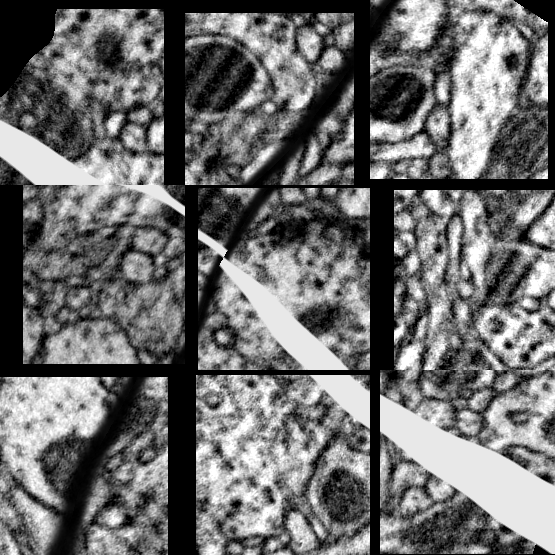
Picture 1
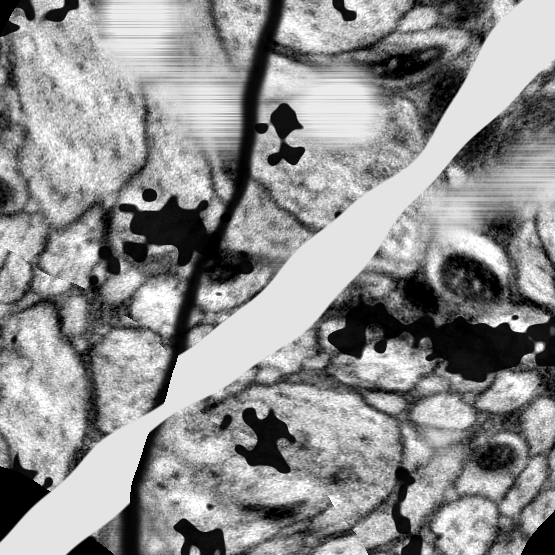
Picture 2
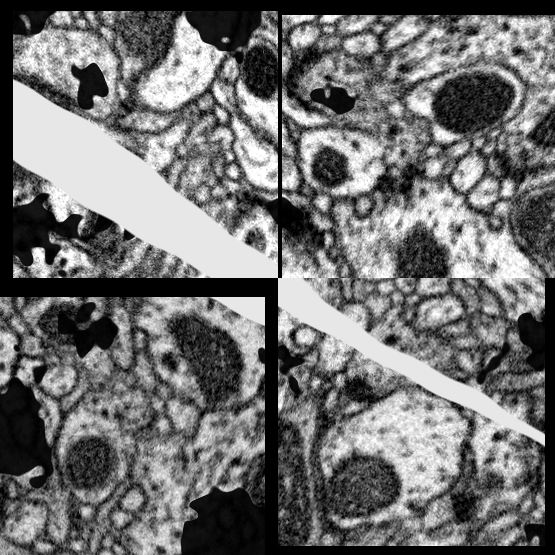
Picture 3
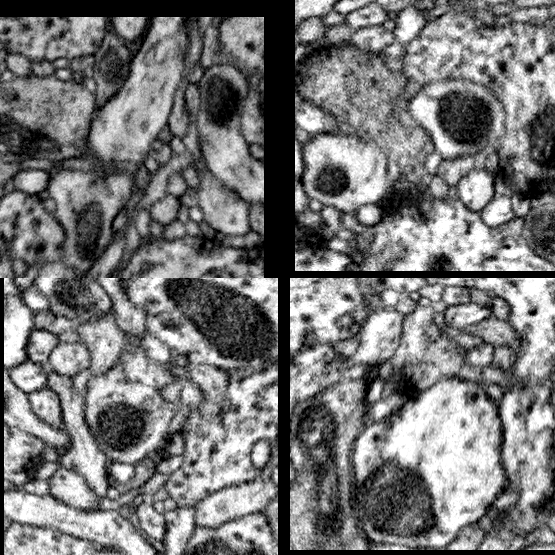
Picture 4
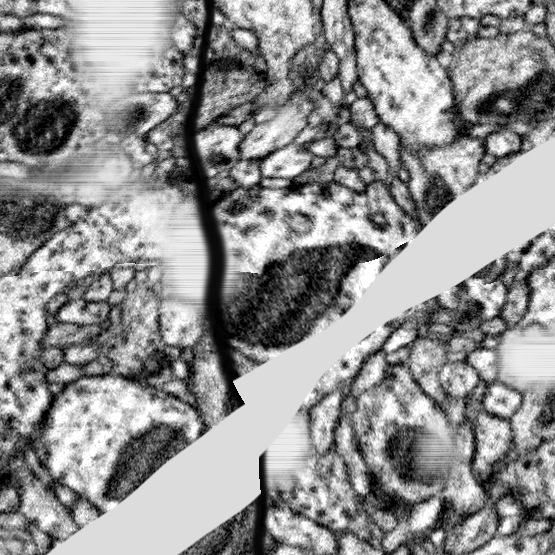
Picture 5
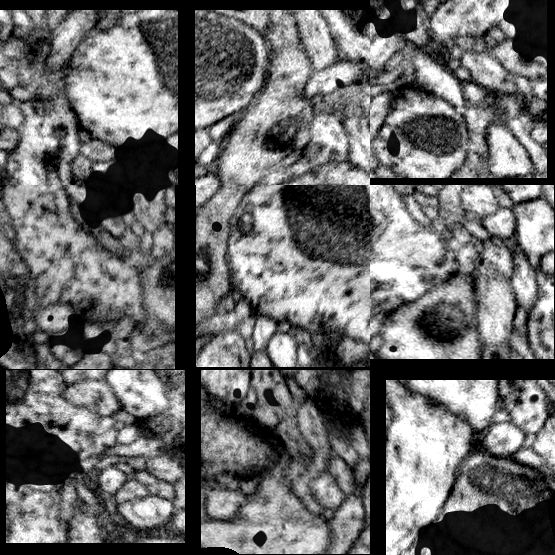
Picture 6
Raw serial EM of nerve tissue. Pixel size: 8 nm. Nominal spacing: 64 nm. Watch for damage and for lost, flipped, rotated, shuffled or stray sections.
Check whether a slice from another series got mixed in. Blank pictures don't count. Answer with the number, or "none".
2

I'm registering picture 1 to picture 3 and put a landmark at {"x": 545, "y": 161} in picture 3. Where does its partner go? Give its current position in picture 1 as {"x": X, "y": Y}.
{"x": 95, "y": 85}

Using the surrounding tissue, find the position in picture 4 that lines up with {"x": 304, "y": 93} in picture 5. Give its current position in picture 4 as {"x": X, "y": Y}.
{"x": 222, "y": 127}

